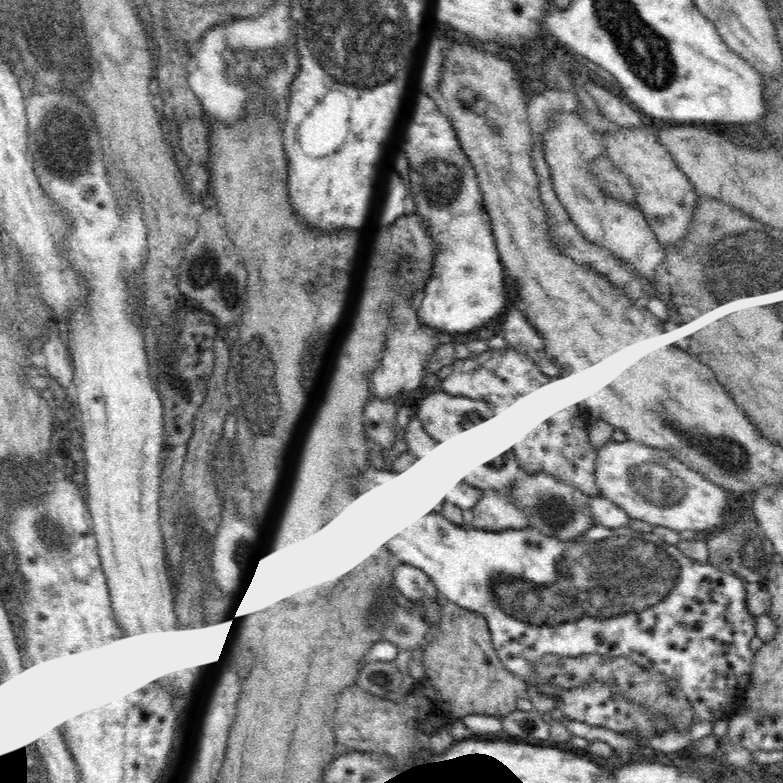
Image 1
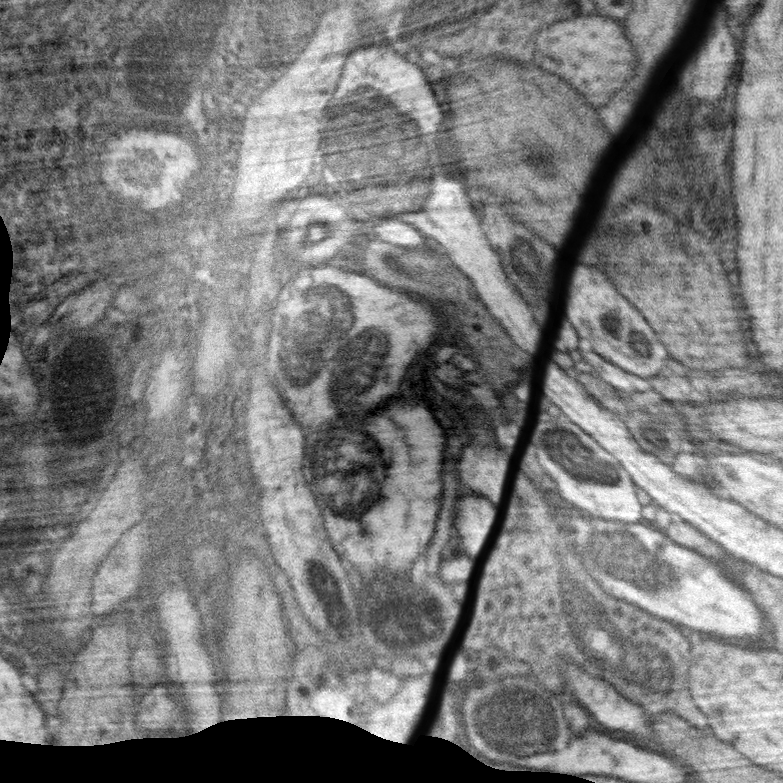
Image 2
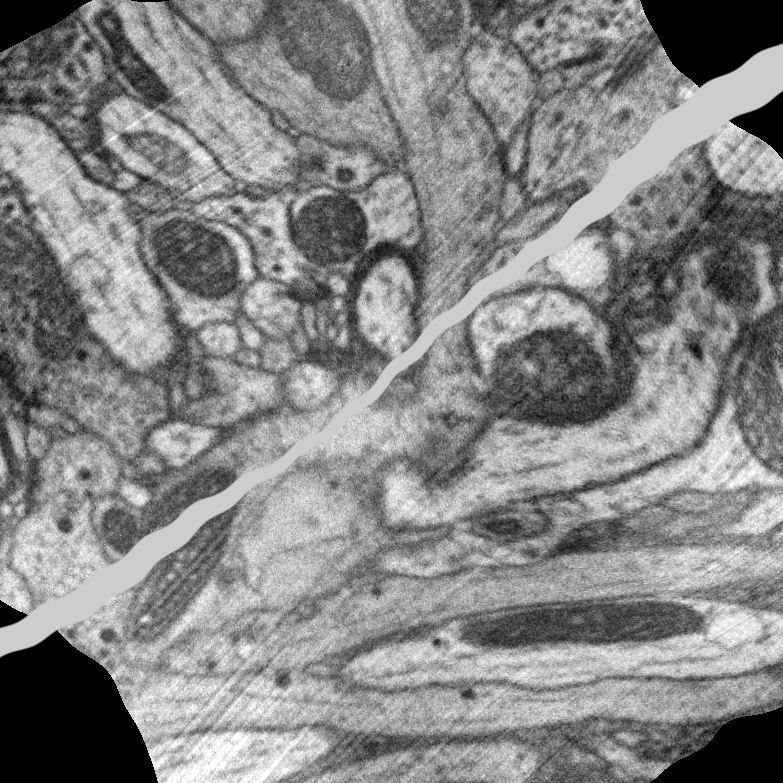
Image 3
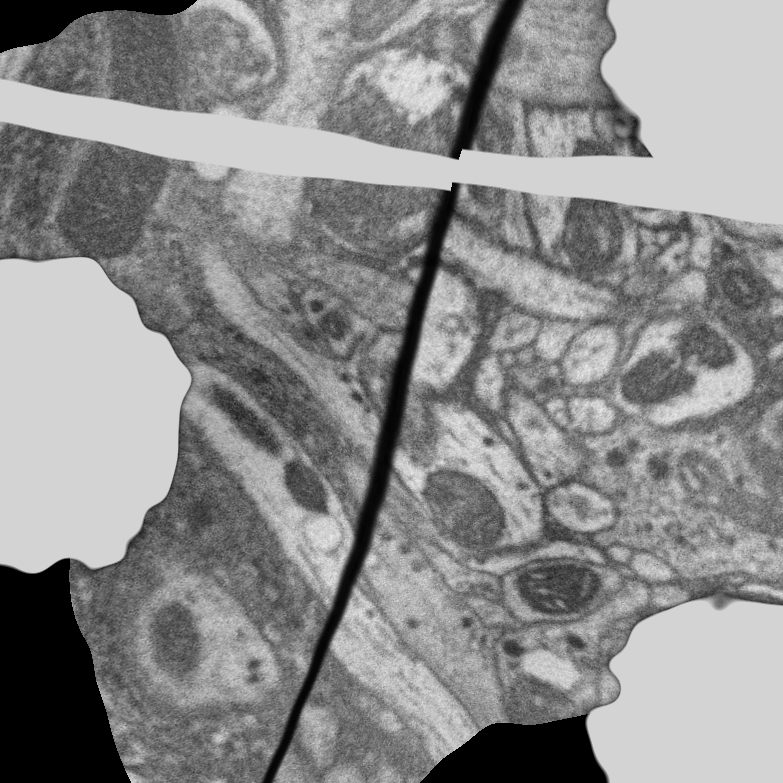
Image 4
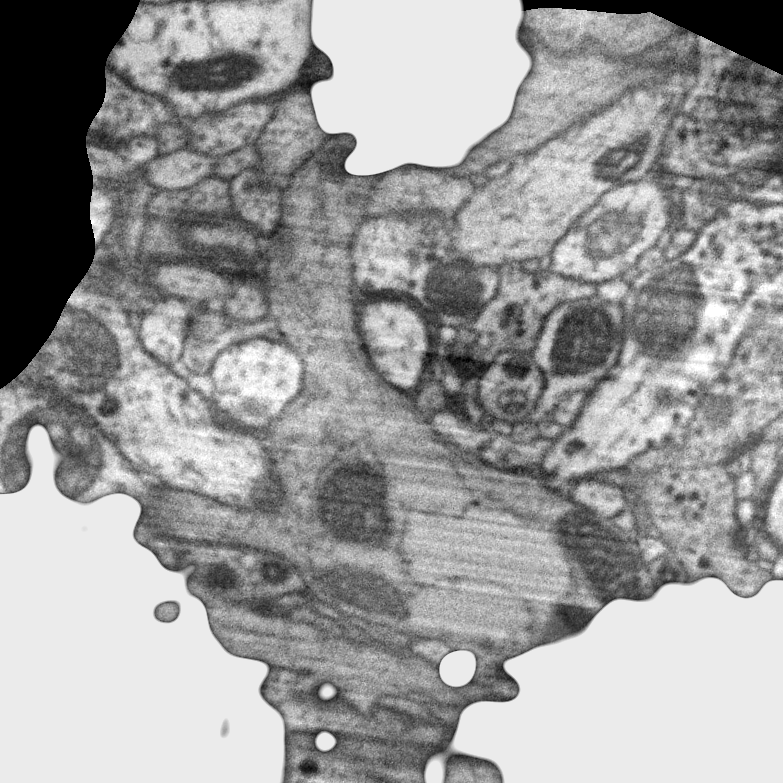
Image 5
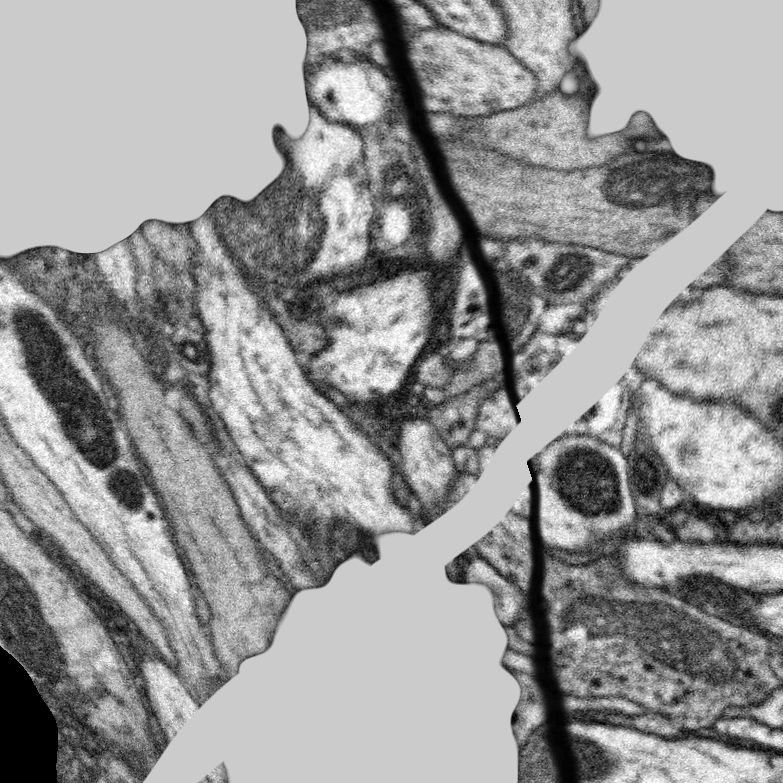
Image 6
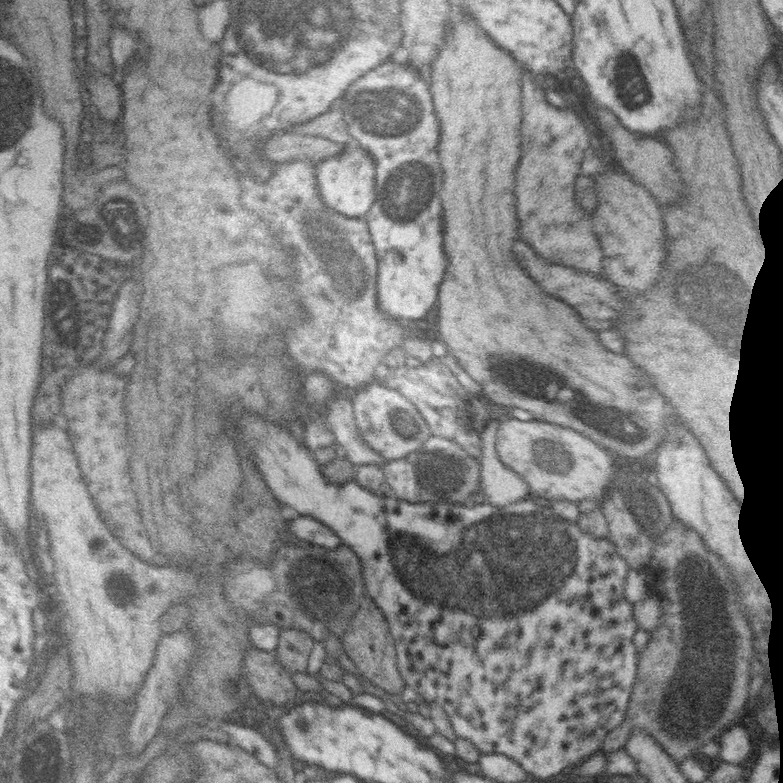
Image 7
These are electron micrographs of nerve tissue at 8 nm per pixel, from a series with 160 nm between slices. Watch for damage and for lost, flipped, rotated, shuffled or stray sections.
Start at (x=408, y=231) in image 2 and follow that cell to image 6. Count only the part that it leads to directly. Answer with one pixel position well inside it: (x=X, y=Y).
(x=378, y=332)

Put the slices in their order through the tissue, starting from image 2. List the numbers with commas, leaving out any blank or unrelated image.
2, 4, 6, 3, 5, 1, 7

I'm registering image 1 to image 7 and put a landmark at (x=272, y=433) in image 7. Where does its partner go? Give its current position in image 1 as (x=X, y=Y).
(x=330, y=436)

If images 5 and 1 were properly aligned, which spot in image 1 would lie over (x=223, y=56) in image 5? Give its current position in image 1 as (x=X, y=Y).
(x=652, y=36)

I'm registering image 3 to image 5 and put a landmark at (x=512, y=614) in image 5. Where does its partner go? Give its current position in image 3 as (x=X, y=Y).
(x=291, y=566)

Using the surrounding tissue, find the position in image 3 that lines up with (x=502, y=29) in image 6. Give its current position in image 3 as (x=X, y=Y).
(x=541, y=39)

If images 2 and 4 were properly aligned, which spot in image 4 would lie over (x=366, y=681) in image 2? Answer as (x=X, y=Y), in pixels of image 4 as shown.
(x=573, y=642)

